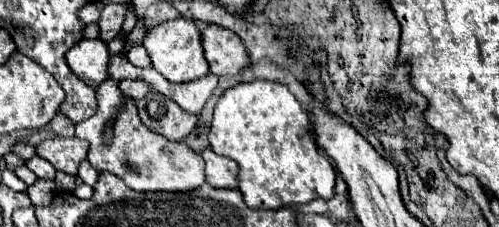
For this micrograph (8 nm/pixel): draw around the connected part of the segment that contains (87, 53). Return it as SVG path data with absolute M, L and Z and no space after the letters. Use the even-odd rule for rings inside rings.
M80 40L68 50L64 60L80 80L88 82L90 88L98 88L106 80L108 58L110 54L102 40Z

